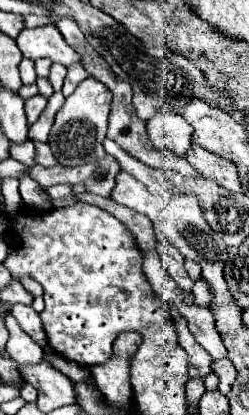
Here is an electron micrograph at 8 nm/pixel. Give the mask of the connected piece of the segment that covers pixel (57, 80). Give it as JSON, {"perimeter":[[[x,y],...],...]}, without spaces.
{"perimeter":[[[53,64],[51,66],[51,74],[49,74],[49,82],[53,84],[53,90],[61,90],[63,86],[63,80],[65,80],[65,74],[67,74],[67,68],[61,66],[61,64]]]}

